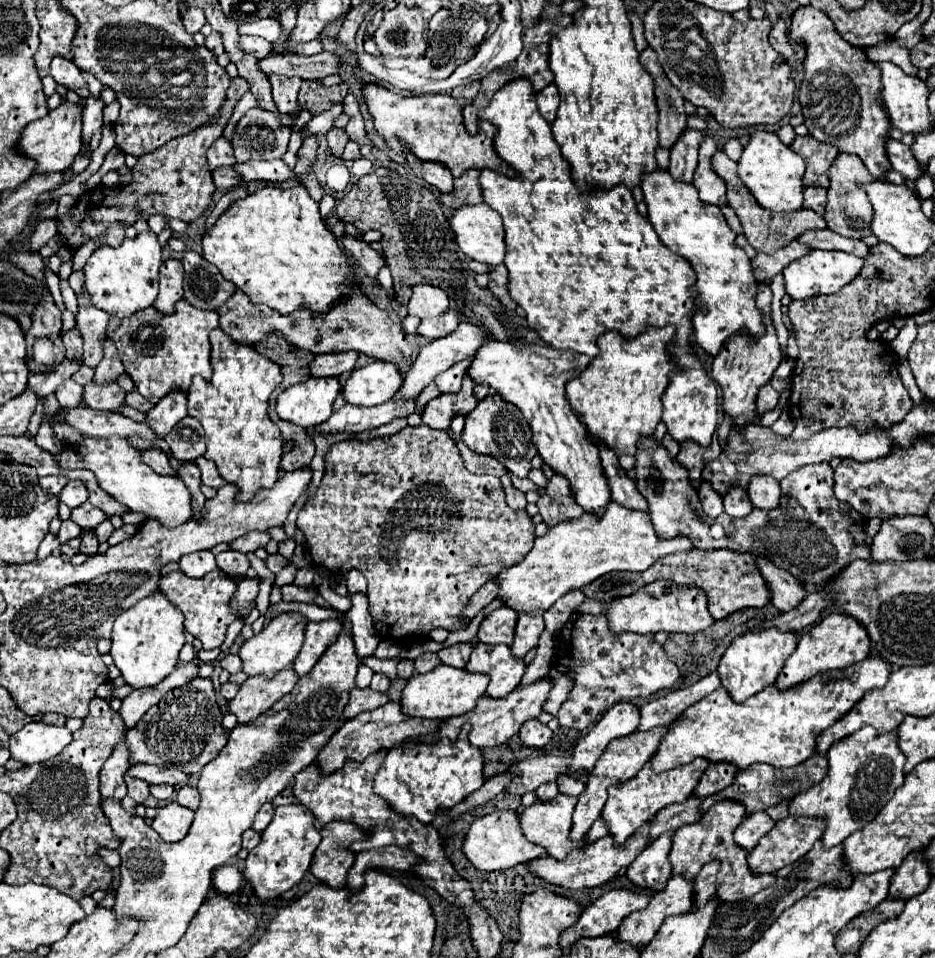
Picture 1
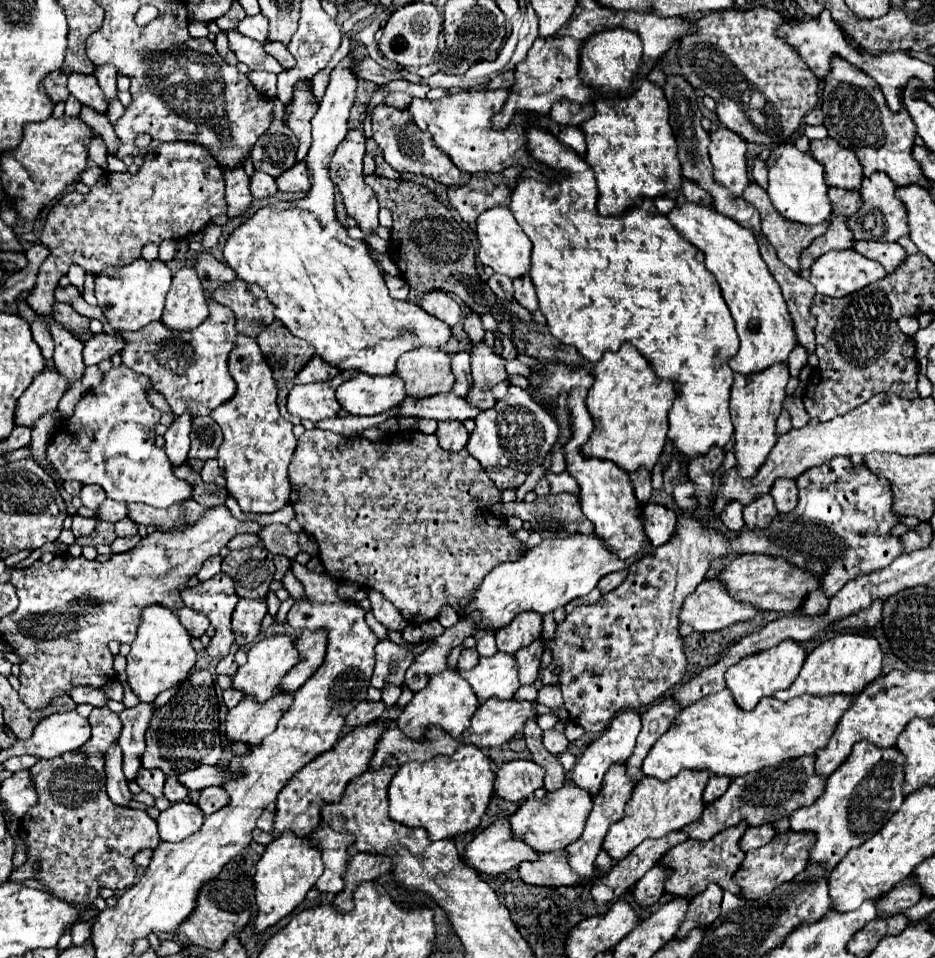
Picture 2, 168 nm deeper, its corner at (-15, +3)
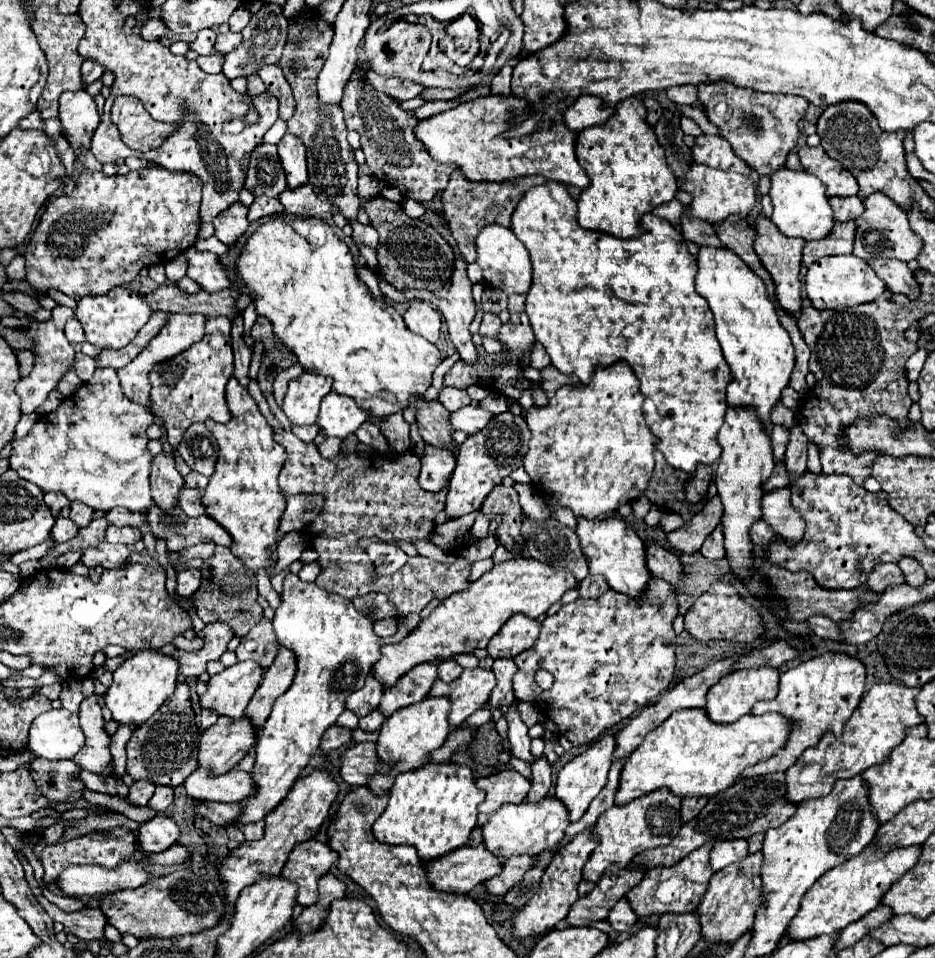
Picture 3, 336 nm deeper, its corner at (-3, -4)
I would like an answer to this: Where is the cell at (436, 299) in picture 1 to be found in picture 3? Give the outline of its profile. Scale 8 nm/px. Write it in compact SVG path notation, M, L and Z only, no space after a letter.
M412 301L404 313L404 321L410 331L426 337L430 343L436 343L440 337L442 317L426 301Z

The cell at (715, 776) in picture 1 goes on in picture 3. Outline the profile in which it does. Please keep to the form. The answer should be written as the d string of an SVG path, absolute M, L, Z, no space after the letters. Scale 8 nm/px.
M704 797L704 799L684 799L682 801L682 821L688 823L690 819L694 819L706 803L708 803L708 797Z

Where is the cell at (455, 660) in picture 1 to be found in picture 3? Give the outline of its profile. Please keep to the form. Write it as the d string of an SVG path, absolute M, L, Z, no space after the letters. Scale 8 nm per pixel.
M446 659L446 661L442 661L438 665L438 679L446 681L446 683L454 681L456 677L460 677L460 673L462 673L462 667L456 661L452 661L452 659Z

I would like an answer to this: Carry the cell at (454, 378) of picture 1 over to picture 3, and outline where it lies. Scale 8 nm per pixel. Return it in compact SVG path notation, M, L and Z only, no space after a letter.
M442 387L442 391L438 393L438 401L448 409L448 411L456 411L464 405L470 403L470 397L464 389L452 389L452 387Z

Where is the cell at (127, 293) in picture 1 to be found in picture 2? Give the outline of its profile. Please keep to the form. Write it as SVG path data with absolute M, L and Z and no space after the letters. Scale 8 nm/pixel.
M140 258L136 260L136 264L130 264L128 268L120 270L106 268L104 276L96 278L96 300L114 332L118 334L136 332L146 324L160 320L164 310L164 300L170 290L170 280L172 272L162 260L146 262Z

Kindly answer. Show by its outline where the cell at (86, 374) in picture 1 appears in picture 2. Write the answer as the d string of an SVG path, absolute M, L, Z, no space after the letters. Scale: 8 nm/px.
M86 366L84 376L82 376L82 384L84 384L84 388L90 390L90 388L98 386L100 382L102 382L102 372L100 372L100 368L98 368L98 366Z

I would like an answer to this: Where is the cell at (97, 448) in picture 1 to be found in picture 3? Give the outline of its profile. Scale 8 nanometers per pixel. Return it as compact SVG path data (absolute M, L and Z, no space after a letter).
M112 367L96 369L94 377L86 381L74 395L70 395L56 411L40 417L40 421L32 427L28 437L14 439L14 449L10 455L10 467L26 481L36 483L44 493L56 491L64 493L70 501L78 499L92 509L108 511L112 507L126 507L130 511L146 511L154 507L150 487L148 487L148 471L152 455L146 449L148 437L146 429L154 423L154 415L132 403L120 387L118 371Z

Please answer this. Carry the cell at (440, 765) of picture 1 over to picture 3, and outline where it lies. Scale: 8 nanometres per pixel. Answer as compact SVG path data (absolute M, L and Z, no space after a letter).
M428 763L416 771L396 775L388 807L376 819L372 831L380 843L414 845L420 859L430 861L468 843L478 821L478 805L482 801L484 791L476 787L468 765Z

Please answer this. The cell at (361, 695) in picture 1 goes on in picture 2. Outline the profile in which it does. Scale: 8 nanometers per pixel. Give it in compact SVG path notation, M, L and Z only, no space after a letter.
M362 700L348 716L346 716L346 726L356 728L356 726L366 726L372 720L376 720L382 712L384 712L384 704L382 702L366 702Z

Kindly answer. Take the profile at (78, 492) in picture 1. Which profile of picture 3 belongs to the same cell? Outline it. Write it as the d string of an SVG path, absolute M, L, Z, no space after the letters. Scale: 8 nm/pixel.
M72 501L70 503L70 519L78 525L78 527L86 527L90 521L92 521L92 517L94 517L94 509L92 507L88 507L88 505L84 505L84 503L80 503L80 501Z

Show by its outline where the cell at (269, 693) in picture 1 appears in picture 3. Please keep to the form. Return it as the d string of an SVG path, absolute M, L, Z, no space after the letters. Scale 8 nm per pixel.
M248 717L244 719L224 719L208 727L200 737L198 765L210 767L214 773L228 773L238 765L242 757L256 743L256 727Z

